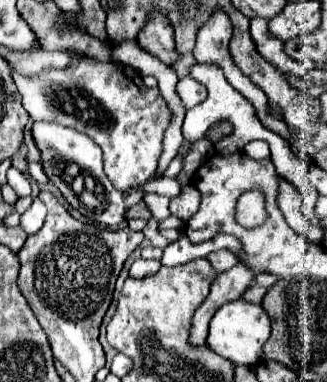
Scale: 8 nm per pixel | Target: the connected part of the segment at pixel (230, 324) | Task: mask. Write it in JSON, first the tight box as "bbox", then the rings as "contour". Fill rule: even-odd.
{"bbox":[208,298,270,366],"contour":[[[242,298],[224,304],[210,320],[210,334],[208,334],[210,350],[230,360],[234,366],[258,364],[264,358],[262,346],[268,338],[270,338],[270,318],[266,316],[260,304],[250,304],[250,302],[244,302]]]}

